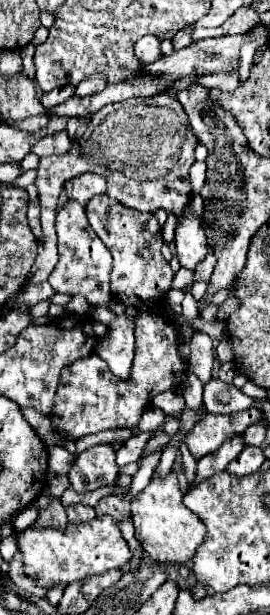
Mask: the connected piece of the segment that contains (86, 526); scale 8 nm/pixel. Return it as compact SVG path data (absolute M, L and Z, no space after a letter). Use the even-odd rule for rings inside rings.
M110 516L94 518L90 522L84 522L82 526L68 524L64 530L36 528L36 524L32 524L18 534L18 548L24 554L26 574L32 578L34 584L46 590L52 590L58 584L68 586L88 576L102 574L110 568L122 568L130 562L128 542L120 532L118 522Z

